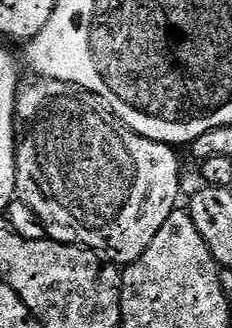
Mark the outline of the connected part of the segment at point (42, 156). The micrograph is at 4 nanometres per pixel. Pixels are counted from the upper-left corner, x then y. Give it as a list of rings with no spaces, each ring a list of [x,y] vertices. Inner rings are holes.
[[[40,79],[35,83],[25,84],[16,99],[16,124],[22,127],[16,143],[16,197],[42,219],[51,240],[94,249],[117,267],[133,265],[154,243],[162,223],[178,208],[179,152],[173,146],[138,135],[90,91],[61,81]]]

